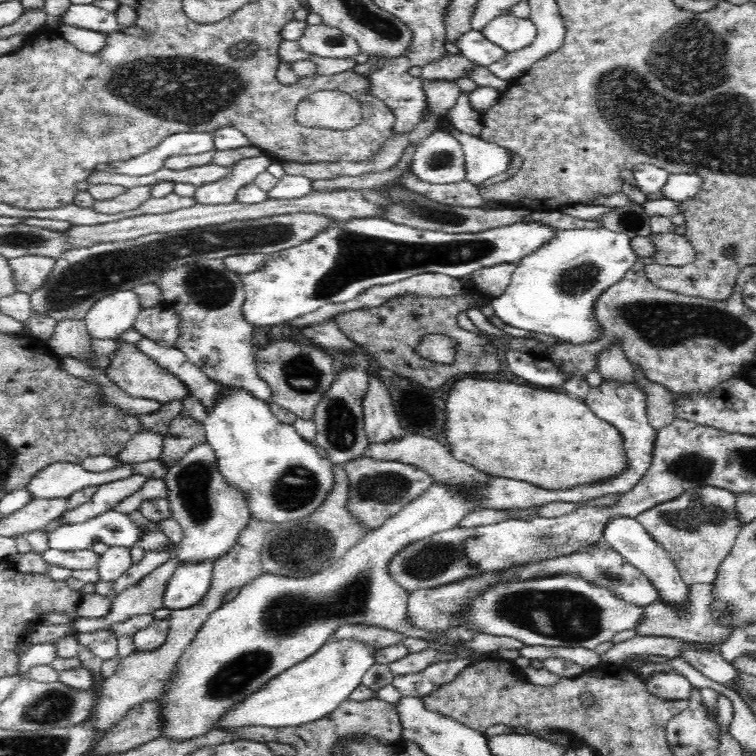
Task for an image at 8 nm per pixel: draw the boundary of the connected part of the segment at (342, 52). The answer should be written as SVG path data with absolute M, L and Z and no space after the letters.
M324 23L306 24L304 34L296 41L302 50L324 58L352 58L361 53L352 35Z

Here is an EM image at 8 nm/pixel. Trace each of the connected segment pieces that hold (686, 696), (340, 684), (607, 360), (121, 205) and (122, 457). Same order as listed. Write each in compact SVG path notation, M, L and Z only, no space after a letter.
M664 672L646 681L646 689L650 695L664 701L689 700L694 688L690 681L682 675Z
M331 637L307 660L270 680L258 693L251 694L244 703L224 714L221 720L217 721L217 729L229 731L244 726L282 728L320 720L327 714L334 713L334 710L348 700L348 696L362 684L364 674L374 666L375 650L376 648L367 642Z
M616 341L611 347L603 350L597 358L596 370L602 375L603 381L620 381L620 383L636 383L645 393L645 388L635 380L633 368L622 350L622 341Z
M134 186L124 194L112 198L112 200L98 200L94 202L93 210L100 214L120 214L140 208L146 200L154 196L152 186Z
M142 431L128 441L126 448L116 454L117 460L124 463L147 462L161 458L164 435L154 431Z

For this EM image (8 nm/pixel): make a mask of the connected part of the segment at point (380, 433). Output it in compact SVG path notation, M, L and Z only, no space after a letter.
M372 374L368 380L368 392L364 396L364 426L368 440L390 442L400 440L406 430L400 424L388 387Z

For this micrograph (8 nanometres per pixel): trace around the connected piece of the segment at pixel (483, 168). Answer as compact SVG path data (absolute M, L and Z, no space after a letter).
M454 128L450 131L453 140L460 142L465 156L465 180L475 184L488 184L497 174L510 168L512 151L480 136L466 134Z

